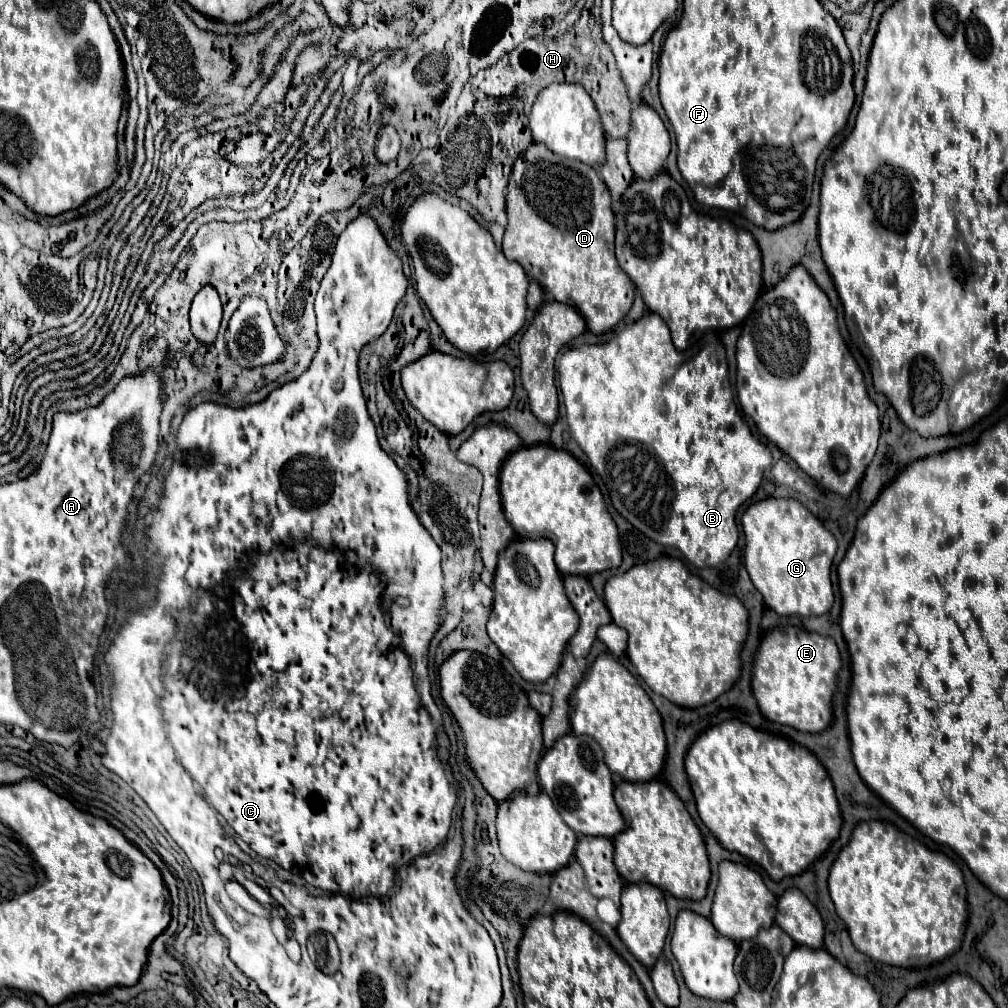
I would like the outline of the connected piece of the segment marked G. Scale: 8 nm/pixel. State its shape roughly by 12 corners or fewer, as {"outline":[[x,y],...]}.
{"outline":[[795,499],[743,513],[745,563],[783,617],[833,605],[835,537]]}

